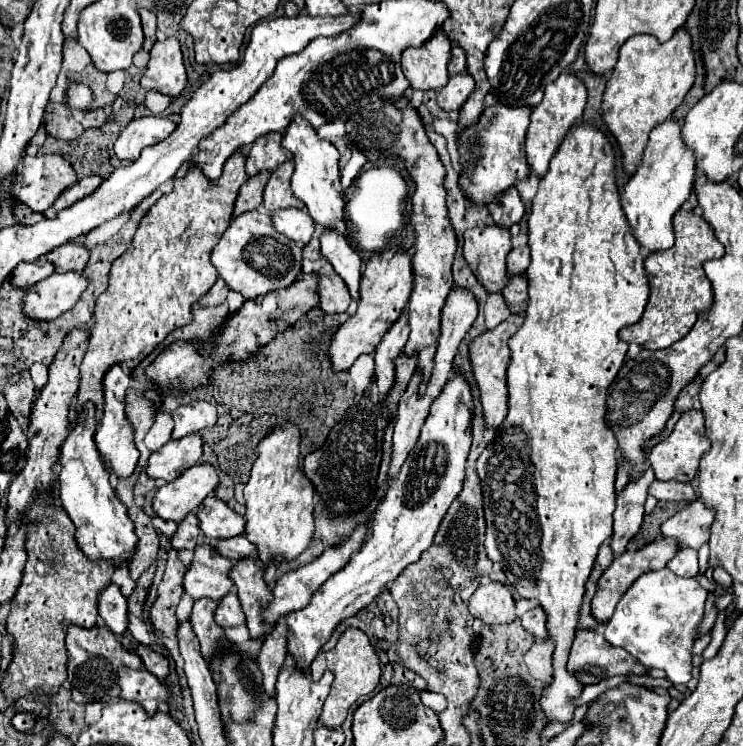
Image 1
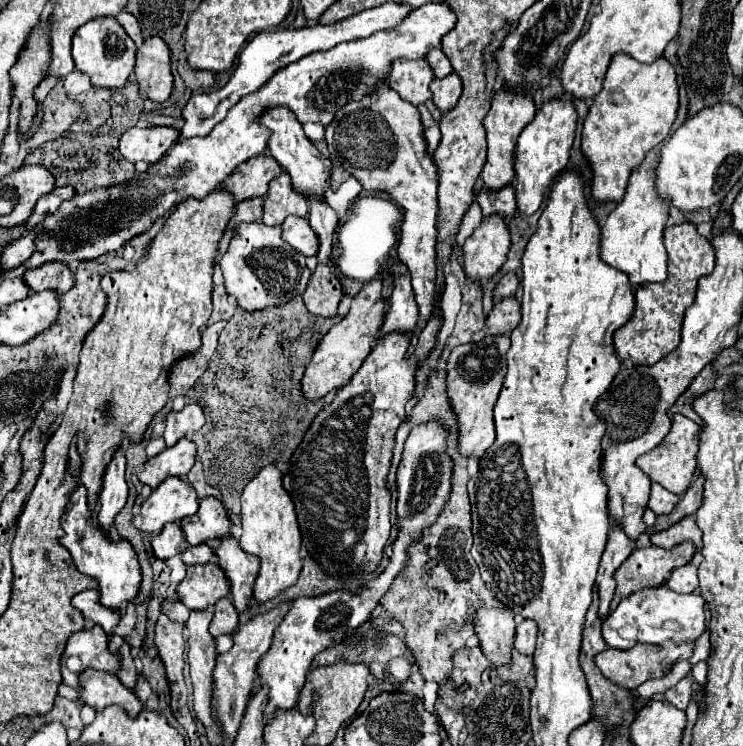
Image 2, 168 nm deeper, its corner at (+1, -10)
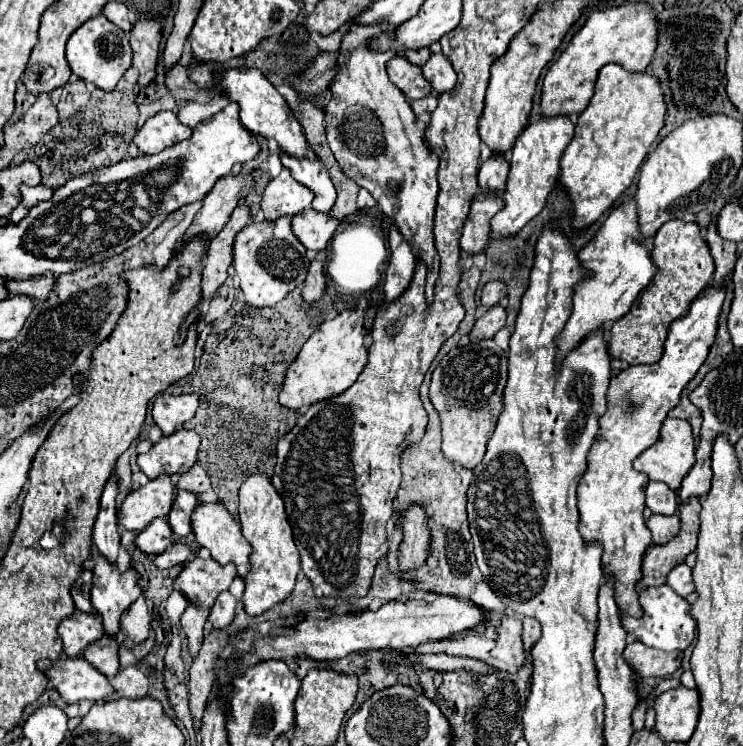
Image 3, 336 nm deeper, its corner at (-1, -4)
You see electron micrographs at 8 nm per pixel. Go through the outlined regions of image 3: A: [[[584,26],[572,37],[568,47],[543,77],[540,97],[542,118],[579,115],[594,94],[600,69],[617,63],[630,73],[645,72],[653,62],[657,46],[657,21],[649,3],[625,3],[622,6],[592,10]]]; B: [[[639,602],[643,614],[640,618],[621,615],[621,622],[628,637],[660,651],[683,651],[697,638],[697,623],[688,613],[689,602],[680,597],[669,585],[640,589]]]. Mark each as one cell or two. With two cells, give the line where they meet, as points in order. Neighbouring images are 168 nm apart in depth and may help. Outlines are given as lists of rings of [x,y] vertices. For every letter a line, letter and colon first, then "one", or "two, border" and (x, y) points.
A: one
B: one

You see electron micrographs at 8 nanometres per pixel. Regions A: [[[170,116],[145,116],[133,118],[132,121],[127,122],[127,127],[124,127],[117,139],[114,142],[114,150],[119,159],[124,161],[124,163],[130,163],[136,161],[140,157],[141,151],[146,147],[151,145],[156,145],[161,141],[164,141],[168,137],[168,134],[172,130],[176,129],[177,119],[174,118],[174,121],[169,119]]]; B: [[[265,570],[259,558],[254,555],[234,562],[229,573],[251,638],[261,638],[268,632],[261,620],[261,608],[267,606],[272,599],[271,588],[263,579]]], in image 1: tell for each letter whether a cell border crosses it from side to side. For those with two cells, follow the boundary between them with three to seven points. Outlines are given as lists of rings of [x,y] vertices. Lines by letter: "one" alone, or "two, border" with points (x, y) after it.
A: one
B: one

